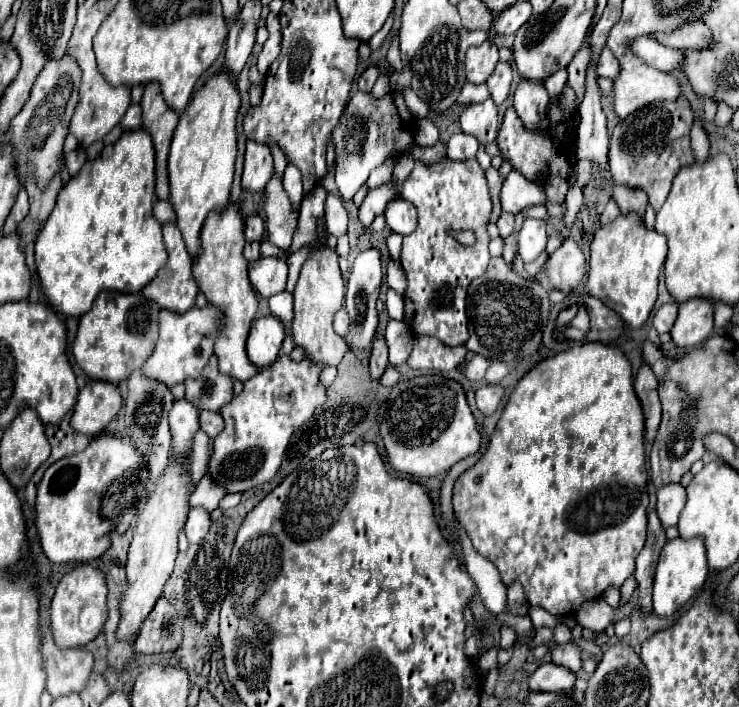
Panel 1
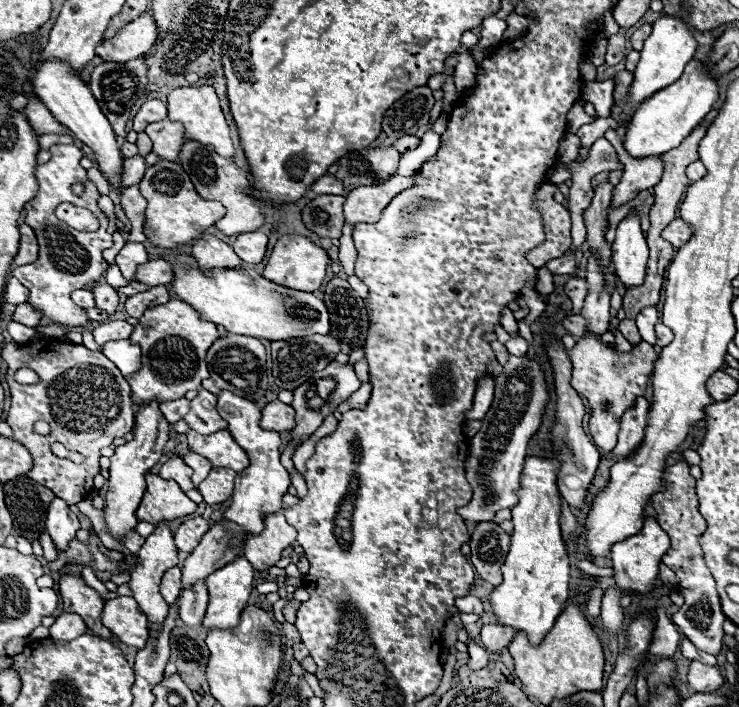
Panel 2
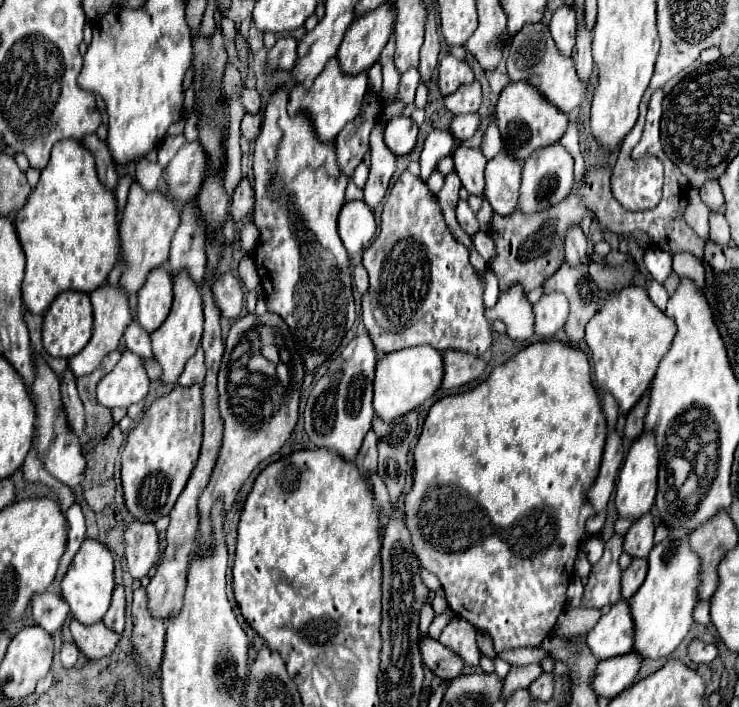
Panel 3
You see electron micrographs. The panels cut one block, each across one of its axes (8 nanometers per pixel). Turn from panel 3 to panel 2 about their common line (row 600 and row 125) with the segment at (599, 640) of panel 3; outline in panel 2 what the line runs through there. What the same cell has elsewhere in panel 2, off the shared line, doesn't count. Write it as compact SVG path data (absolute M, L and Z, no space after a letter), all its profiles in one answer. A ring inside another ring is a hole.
M664 16L664 18L658 18L652 24L652 28L654 28L652 34L646 38L644 48L640 50L640 62L636 64L636 70L634 70L634 82L630 86L628 100L624 104L614 104L610 110L612 118L618 122L618 126L626 126L624 116L632 116L640 108L640 104L648 96L652 96L652 92L672 84L672 80L678 80L682 76L688 60L692 60L692 56L696 52L696 40L690 34L684 20L674 18L674 16Z

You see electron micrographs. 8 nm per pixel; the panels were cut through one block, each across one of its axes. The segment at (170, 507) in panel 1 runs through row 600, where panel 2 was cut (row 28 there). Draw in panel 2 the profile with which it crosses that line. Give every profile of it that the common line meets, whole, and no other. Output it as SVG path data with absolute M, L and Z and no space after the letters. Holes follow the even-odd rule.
M146 12L144 16L120 28L114 38L104 40L100 46L96 46L96 54L104 62L106 60L132 60L136 56L144 56L144 52L152 48L156 38L158 38L156 22Z

